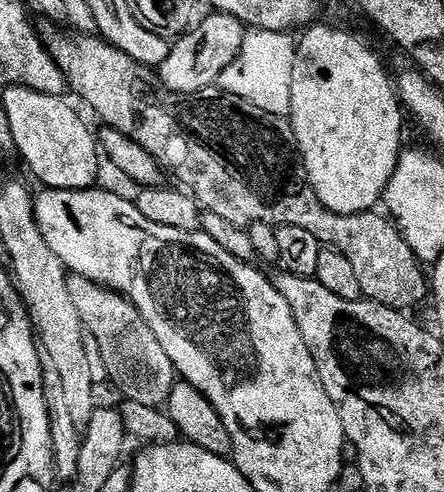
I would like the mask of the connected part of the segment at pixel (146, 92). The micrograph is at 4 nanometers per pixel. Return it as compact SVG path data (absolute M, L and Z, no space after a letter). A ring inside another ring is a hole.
M43 20L41 24L37 26L38 36L42 38L42 42L46 45L46 50L52 55L56 67L60 67L69 92L71 94L74 92L75 95L102 120L100 122L103 126L110 126L116 131L122 132L128 140L134 141L142 147L148 155L154 157L155 161L158 162L163 170L168 171L168 169L171 169L171 171L183 181L181 184L189 190L194 200L198 202L199 206L201 206L205 212L220 215L220 219L228 219L228 223L236 223L236 227L240 227L241 229L246 229L247 226L254 223L266 223L275 227L280 225L304 227L304 231L309 231L310 234L316 235L316 239L323 247L338 249L348 259L348 263L352 263L352 267L356 271L358 282L362 288L362 296L367 301L375 301L376 303L387 305L393 309L410 311L413 305L420 304L425 297L427 300L427 274L426 277L422 274L423 266L420 264L418 256L412 251L412 247L408 247L408 243L402 237L402 233L397 225L390 220L389 216L383 215L381 212L378 214L378 211L371 211L369 213L357 213L356 215L342 217L336 211L328 211L328 207L324 207L324 203L320 203L316 191L310 186L310 179L307 177L306 169L302 165L302 155L298 152L298 144L294 138L294 129L290 126L287 118L268 115L268 111L260 111L260 107L252 107L252 103L248 103L248 99L240 99L240 95L228 95L221 91L203 91L186 96L183 96L181 93L174 93L170 89L165 88L161 80L155 79L147 66L136 63L136 59L124 55L124 51L120 51L115 45L111 45L108 41L103 41L99 36L84 37L81 33L67 31L65 28L62 30L62 27L59 27L55 22L48 20Z

